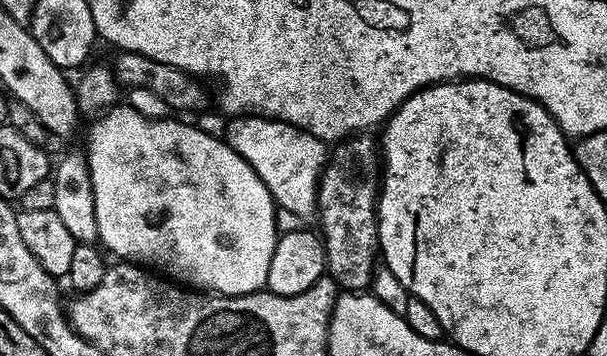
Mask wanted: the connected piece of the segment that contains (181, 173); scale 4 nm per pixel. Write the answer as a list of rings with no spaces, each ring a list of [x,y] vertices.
[[[116,105],[109,111],[104,111],[102,116],[94,120],[95,123],[87,131],[87,147],[85,154],[87,164],[91,170],[93,183],[93,197],[97,209],[97,229],[99,230],[98,242],[104,243],[113,254],[119,255],[123,261],[138,261],[156,272],[162,273],[168,280],[182,285],[188,289],[198,289],[203,293],[216,295],[248,295],[254,291],[264,290],[267,286],[270,258],[273,257],[277,230],[275,231],[275,211],[277,204],[272,199],[269,189],[257,177],[257,173],[237,154],[222,138],[210,135],[191,123],[178,123],[178,118],[150,119],[137,109],[126,105]]]

